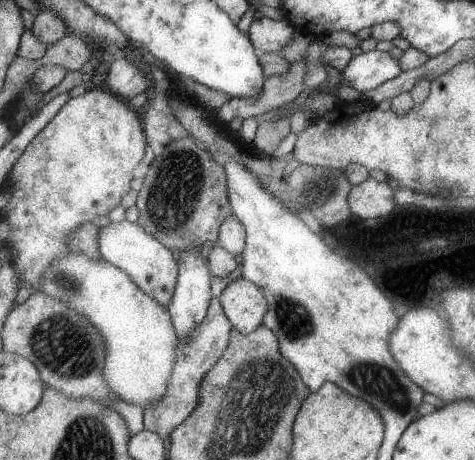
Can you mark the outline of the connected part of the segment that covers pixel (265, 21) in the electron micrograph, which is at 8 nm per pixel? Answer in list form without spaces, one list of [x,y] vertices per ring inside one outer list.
[[[285,16],[282,20],[268,17],[254,19],[248,30],[254,47],[263,53],[279,52],[295,31]]]

